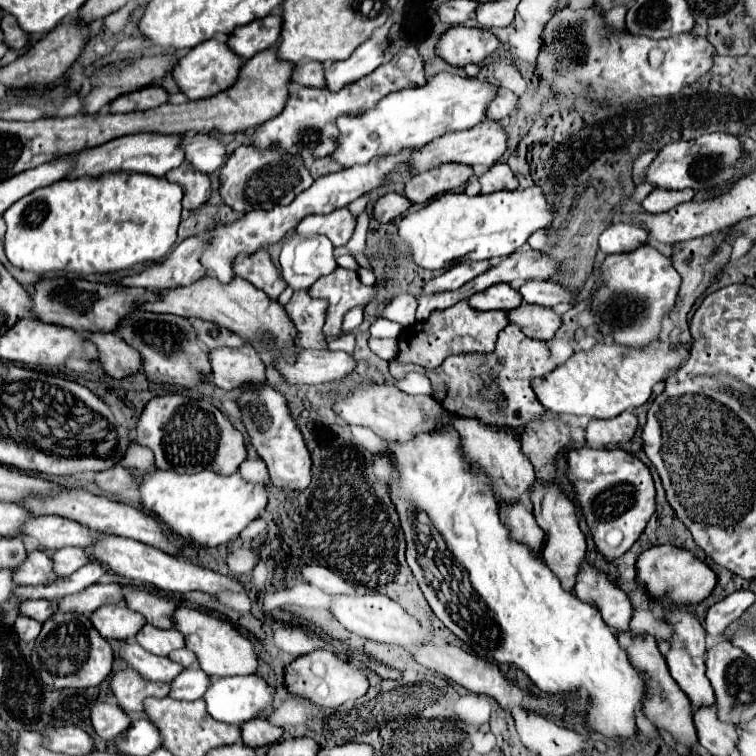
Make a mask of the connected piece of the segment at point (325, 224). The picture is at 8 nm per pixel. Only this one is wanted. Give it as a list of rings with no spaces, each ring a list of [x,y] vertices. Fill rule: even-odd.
[[[339,208],[329,214],[309,214],[305,216],[297,230],[301,234],[325,234],[333,240],[333,246],[345,246],[353,236],[357,224],[357,216],[349,212],[349,208]]]

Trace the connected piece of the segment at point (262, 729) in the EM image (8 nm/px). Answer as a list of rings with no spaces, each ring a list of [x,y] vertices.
[[[253,718],[253,722],[245,722],[245,726],[243,726],[243,744],[251,746],[251,748],[271,746],[281,740],[283,732],[285,732],[283,728],[271,724],[265,718]]]

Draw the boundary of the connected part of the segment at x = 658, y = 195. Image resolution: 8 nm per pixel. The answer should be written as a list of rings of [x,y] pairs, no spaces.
[[[655,188],[643,202],[641,206],[649,212],[649,214],[663,214],[673,210],[679,204],[691,202],[695,196],[693,190],[667,190],[667,188]]]

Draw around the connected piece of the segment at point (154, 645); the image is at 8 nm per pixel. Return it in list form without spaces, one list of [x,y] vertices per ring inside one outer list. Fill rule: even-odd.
[[[151,624],[143,626],[137,634],[137,642],[151,654],[167,656],[171,650],[185,648],[185,638],[179,630],[161,630]]]

